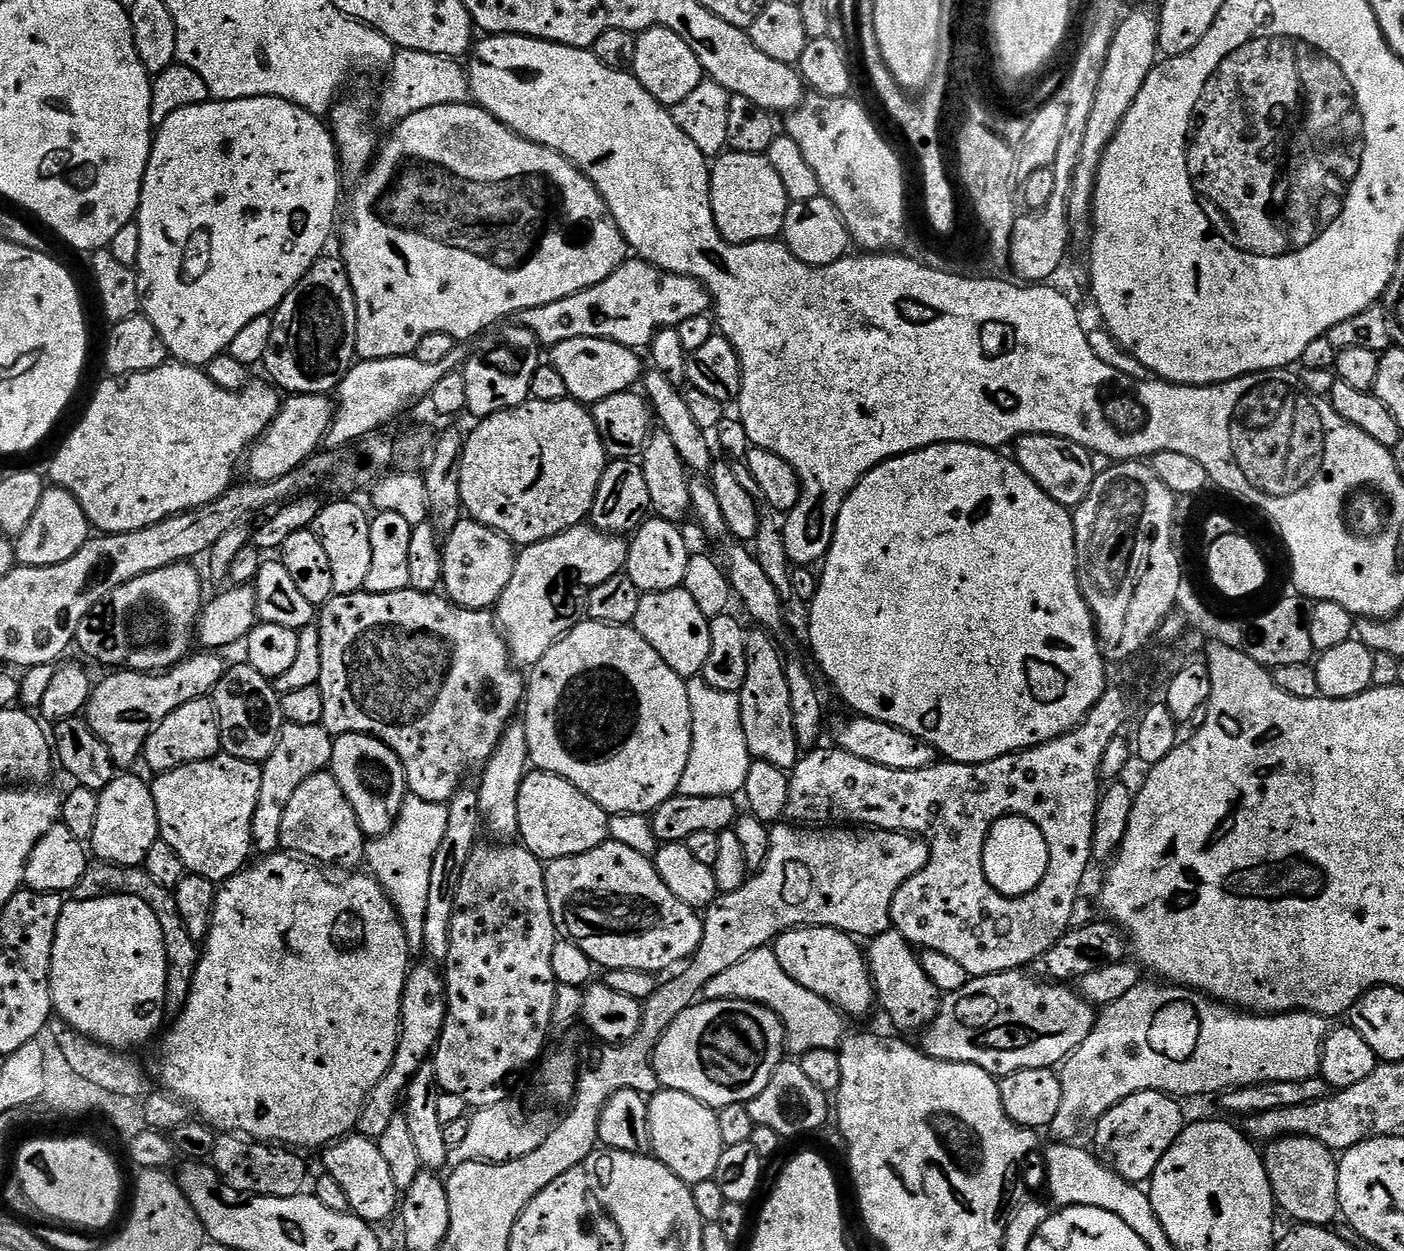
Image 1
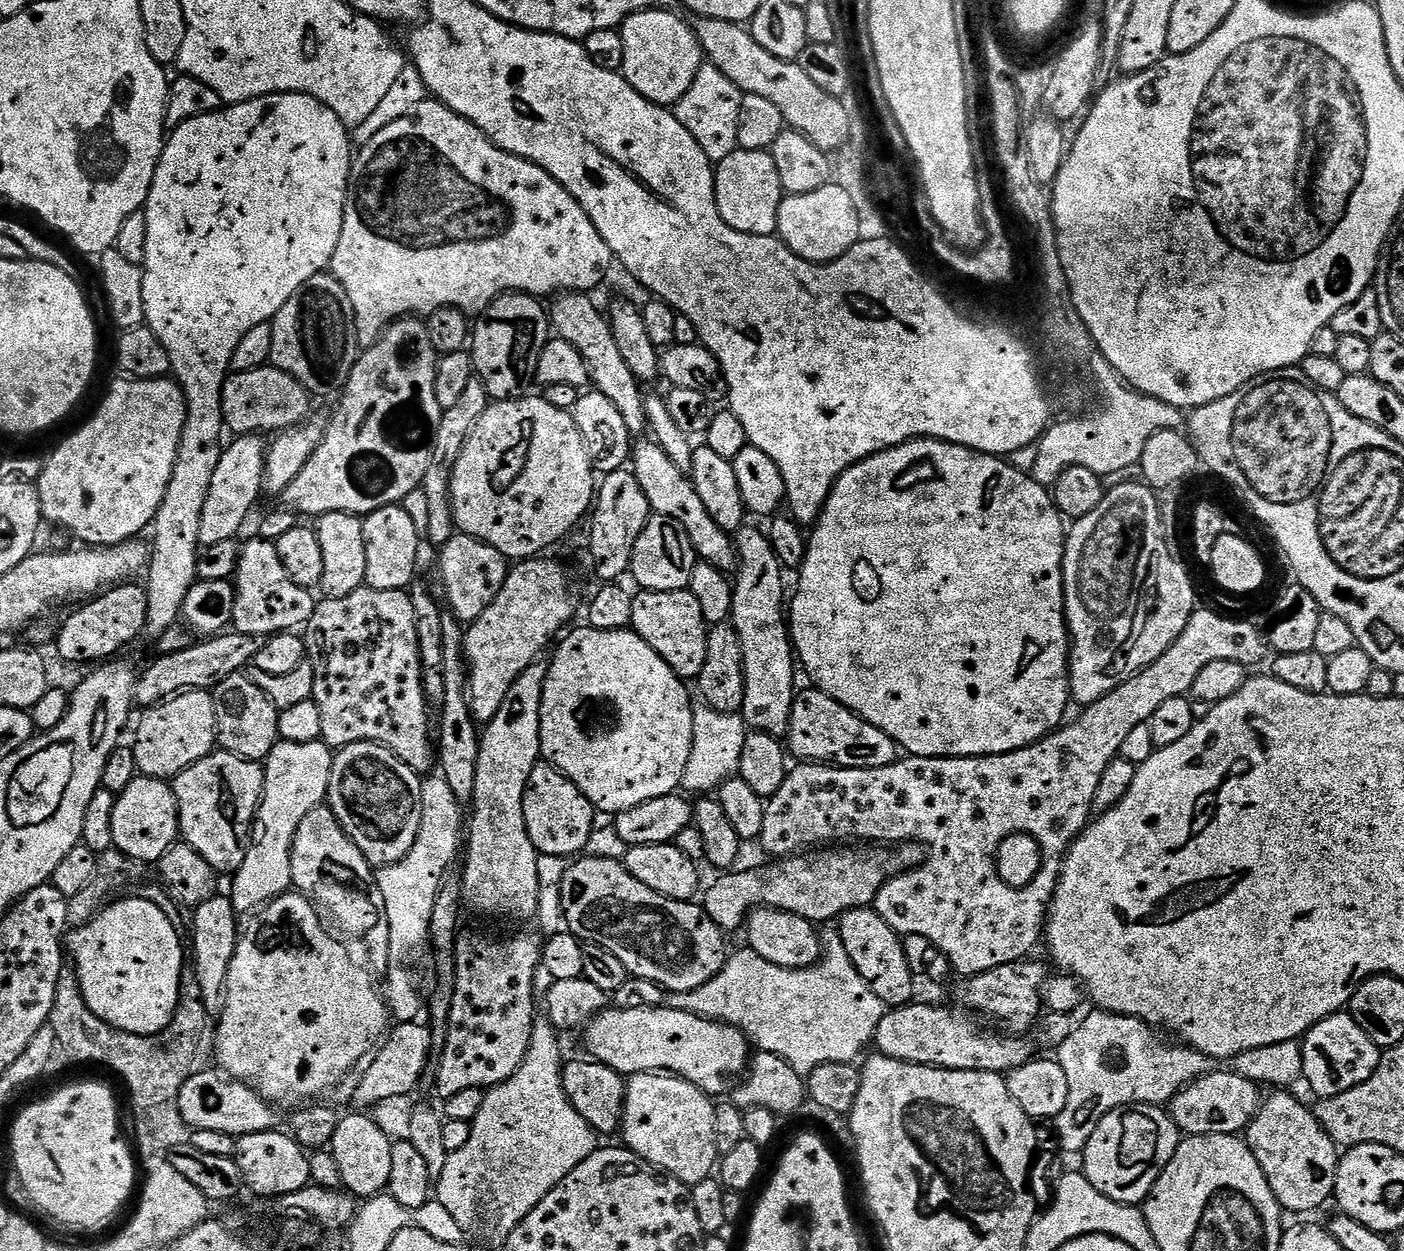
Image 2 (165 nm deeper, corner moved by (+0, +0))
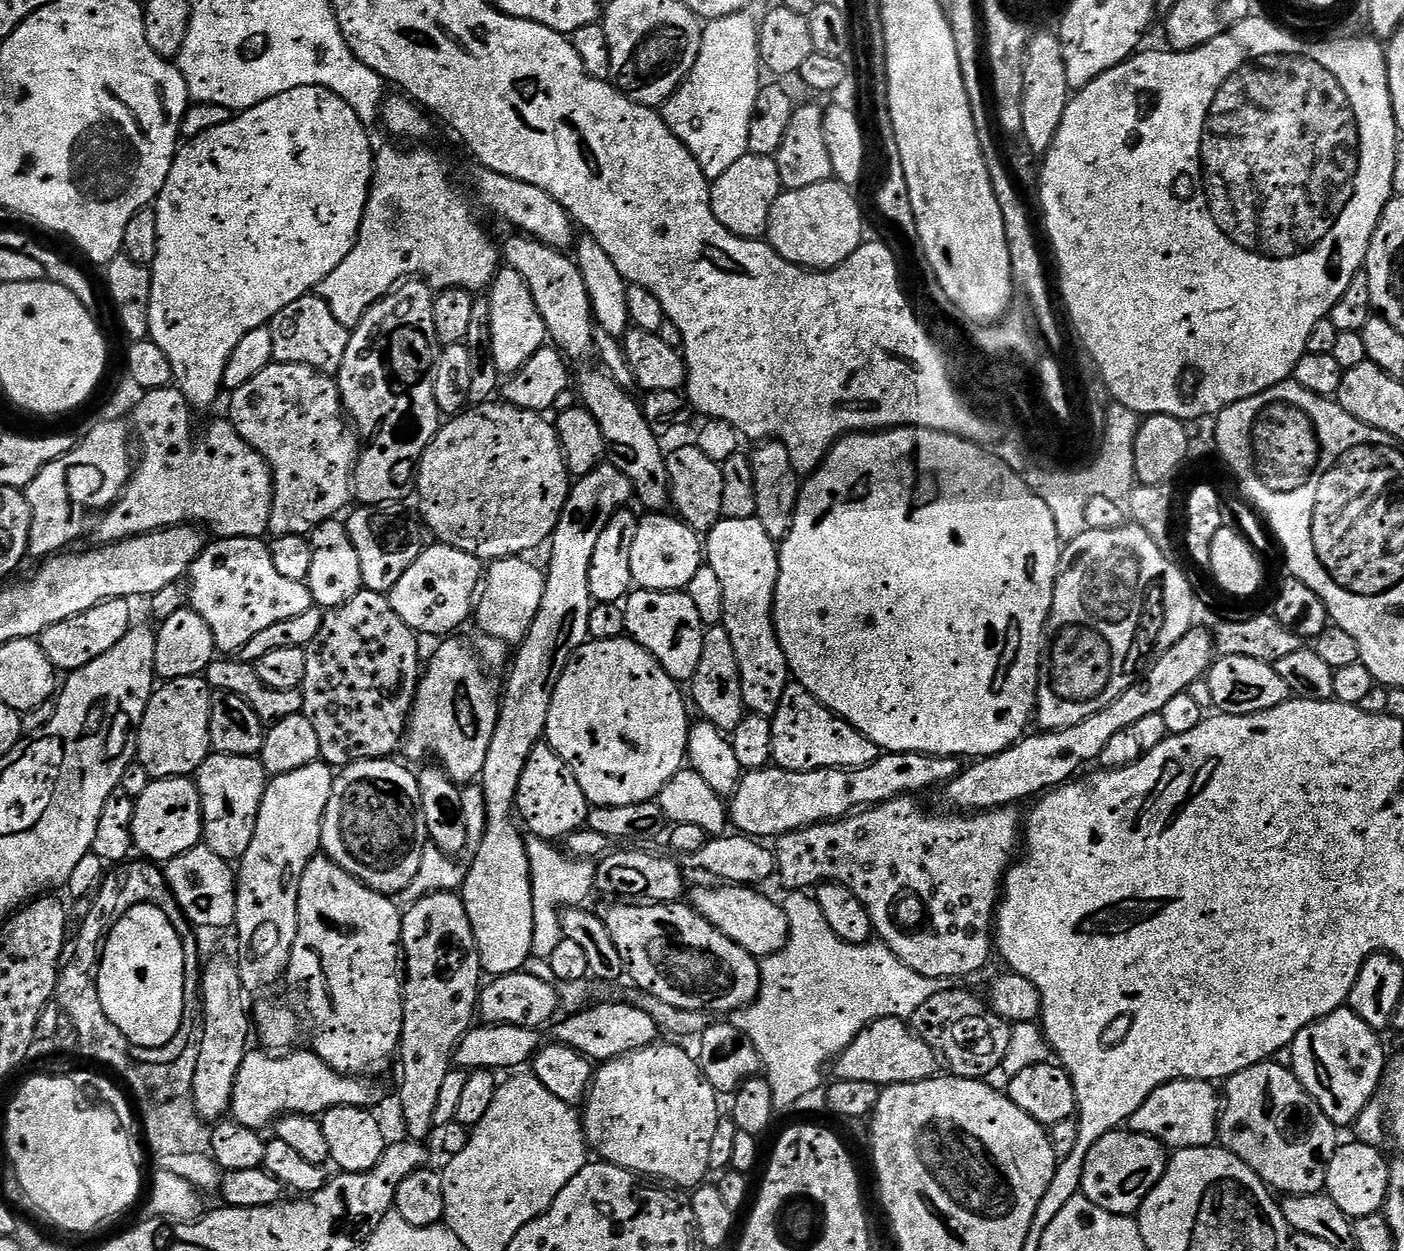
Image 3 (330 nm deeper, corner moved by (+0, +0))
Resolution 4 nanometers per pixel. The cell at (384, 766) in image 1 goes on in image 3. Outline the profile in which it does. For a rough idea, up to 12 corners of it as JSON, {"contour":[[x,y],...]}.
{"contour":[[339,769],[323,855],[391,897],[430,844],[417,773]]}

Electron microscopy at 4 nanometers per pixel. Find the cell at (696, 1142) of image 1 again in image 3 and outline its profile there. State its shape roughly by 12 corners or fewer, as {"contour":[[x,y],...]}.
{"contour":[[676,1044],[601,1063],[582,1108],[603,1163],[692,1190],[718,1094]]}

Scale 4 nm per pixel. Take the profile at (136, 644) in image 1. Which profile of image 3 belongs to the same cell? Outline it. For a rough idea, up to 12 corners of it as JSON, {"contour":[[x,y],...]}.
{"contour":[[127,599],[107,600],[39,636],[71,674],[134,627]]}

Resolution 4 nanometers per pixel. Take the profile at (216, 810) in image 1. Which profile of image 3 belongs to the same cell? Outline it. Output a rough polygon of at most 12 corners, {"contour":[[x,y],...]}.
{"contour":[[218,752],[194,779],[202,842],[239,861],[266,787],[254,756]]}

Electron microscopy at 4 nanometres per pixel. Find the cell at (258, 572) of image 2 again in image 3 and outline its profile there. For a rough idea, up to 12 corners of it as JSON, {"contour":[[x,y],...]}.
{"contour":[[255,536],[216,538],[188,604],[217,653],[313,608]]}

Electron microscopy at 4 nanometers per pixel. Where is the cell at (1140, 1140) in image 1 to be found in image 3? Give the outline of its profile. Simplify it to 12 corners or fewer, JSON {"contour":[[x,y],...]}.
{"contour":[[1127,1130],[1088,1152],[1082,1194],[1119,1216],[1139,1213],[1162,1178],[1164,1145]]}

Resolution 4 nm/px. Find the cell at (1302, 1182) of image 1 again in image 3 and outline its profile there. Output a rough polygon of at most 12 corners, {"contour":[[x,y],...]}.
{"contour":[[1291,1067],[1228,1077],[1219,1143],[1277,1193],[1323,1193],[1337,1125]]}

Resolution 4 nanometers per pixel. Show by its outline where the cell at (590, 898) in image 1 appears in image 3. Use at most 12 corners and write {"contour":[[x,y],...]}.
{"contour":[[612,902],[639,991],[739,1012],[761,961],[684,902]]}

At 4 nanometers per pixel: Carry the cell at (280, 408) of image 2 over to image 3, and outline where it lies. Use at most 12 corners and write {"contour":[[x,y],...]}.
{"contour":[[273,362],[227,419],[272,470],[273,537],[353,503],[339,383]]}

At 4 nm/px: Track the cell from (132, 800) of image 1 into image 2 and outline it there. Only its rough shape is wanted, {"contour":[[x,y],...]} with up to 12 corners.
{"contour":[[137,775],[116,797],[112,846],[159,862],[180,836],[171,783]]}

